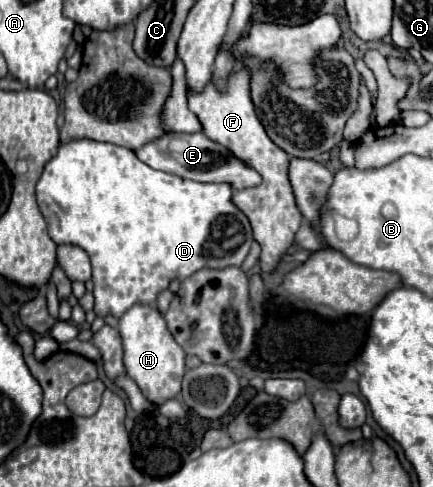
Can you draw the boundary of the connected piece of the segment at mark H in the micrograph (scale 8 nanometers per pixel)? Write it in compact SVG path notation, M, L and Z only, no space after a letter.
M135 304L119 318L119 334L123 338L123 364L125 372L141 388L143 396L161 406L171 398L177 398L181 392L181 380L185 374L185 352L173 340L165 318L153 306Z

